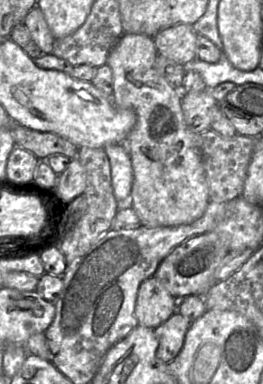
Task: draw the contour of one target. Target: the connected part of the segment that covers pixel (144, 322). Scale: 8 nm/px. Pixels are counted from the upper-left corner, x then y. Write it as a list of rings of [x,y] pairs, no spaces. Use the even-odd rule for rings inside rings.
[[[149,277],[140,284],[135,306],[139,325],[155,329],[167,321],[177,307],[178,299],[155,277]]]

